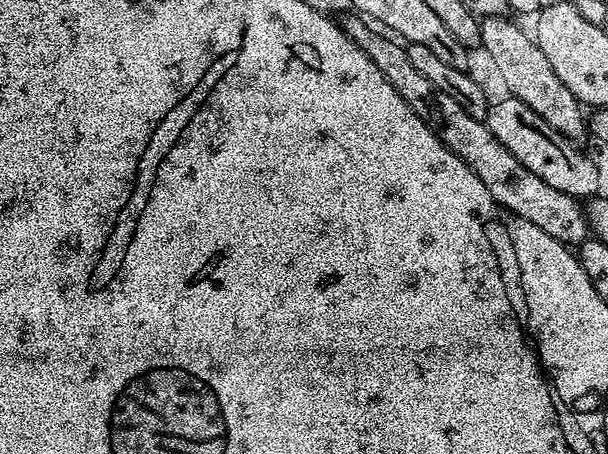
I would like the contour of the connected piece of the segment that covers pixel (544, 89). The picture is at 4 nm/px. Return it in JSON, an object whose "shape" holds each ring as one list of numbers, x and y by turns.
{"shape":[[507,16,486,17,480,22,480,44,483,52,488,52,488,57,492,60,492,65,500,75,500,81,505,85,507,92,518,98,526,107,530,107,537,115,542,115,554,131,566,135,574,142,583,142,585,133,589,132,590,125,586,120,585,106,554,75,554,67,550,67,550,59,542,55,542,51,536,45,531,36,528,37,515,25,514,22,508,21]]}

